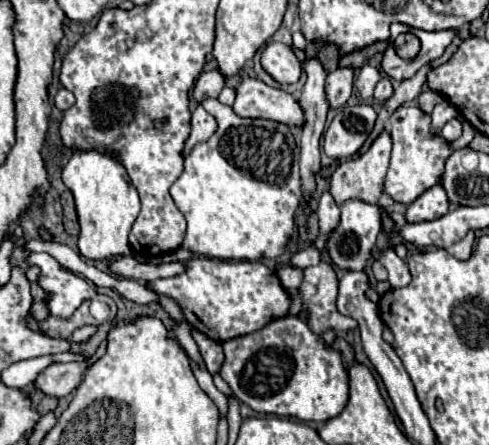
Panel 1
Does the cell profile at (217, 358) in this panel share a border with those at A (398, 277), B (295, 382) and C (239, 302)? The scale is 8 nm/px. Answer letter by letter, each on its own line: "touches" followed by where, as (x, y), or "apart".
A: apart
B: touches (224, 357)
C: touches (206, 335)

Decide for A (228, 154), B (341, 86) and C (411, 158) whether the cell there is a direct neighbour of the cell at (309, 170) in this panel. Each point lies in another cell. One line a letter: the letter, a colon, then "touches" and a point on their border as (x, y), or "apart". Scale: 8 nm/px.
A: touches (299, 173)
B: touches (325, 93)
C: apart

